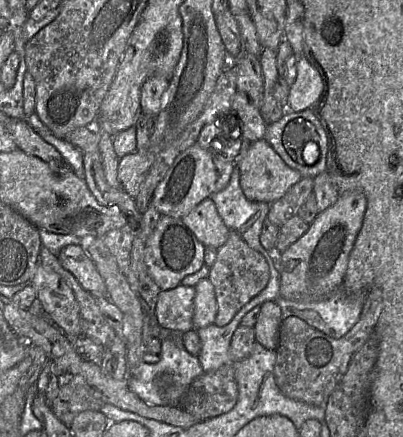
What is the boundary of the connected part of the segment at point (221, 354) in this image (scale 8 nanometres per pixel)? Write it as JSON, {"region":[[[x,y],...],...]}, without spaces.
{"region":[[[248,309],[241,315],[238,311],[233,320],[225,326],[211,324],[197,330],[202,345],[198,359],[204,372],[218,370],[232,362],[229,351],[232,336],[240,325],[242,318],[252,309]]]}

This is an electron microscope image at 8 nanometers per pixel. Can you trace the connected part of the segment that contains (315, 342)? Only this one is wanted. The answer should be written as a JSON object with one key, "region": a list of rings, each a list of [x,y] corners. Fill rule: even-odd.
{"region":[[[380,289],[368,292],[358,321],[342,337],[331,338],[298,317],[284,318],[279,329],[279,342],[273,368],[275,382],[286,397],[314,406],[324,406],[347,370],[353,354],[374,332],[382,308]]]}

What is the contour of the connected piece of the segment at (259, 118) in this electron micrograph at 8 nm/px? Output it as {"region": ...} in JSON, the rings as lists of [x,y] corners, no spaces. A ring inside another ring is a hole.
{"region":[[[237,91],[234,94],[231,99],[230,113],[236,117],[239,136],[246,143],[265,137],[267,122],[263,113],[245,93]]]}

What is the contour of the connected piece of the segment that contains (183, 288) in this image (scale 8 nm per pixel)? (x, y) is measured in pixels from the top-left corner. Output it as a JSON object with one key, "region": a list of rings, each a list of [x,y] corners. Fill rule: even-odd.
{"region":[[[182,283],[170,290],[161,290],[155,314],[160,326],[173,331],[187,332],[193,327],[195,287]]]}

